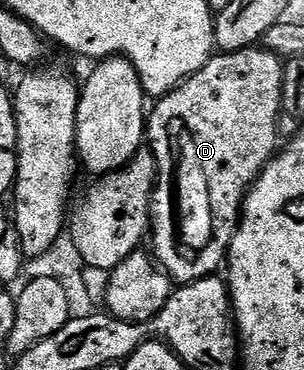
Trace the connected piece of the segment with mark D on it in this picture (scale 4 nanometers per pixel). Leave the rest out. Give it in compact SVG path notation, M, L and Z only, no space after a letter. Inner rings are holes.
M263 48L220 52L209 58L197 74L159 99L153 110L151 107L146 134L149 139L160 139L150 146L158 171L151 200L150 250L173 283L213 277L219 271L216 269L225 265L230 244L240 229L244 200L282 142L279 118L284 65L281 58Z

